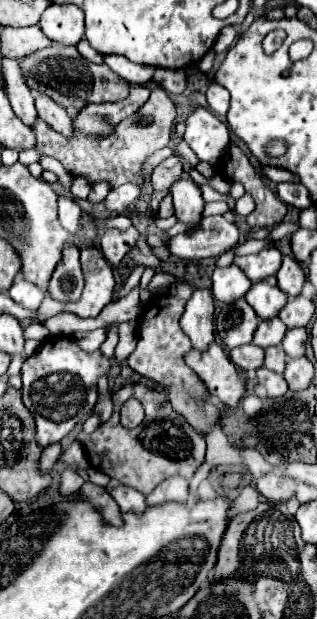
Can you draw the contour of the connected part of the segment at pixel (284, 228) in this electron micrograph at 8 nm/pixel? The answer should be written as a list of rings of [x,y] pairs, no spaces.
[[[281,222],[272,229],[269,236],[272,242],[277,242],[288,235],[292,235],[298,228],[299,226],[294,223]]]

